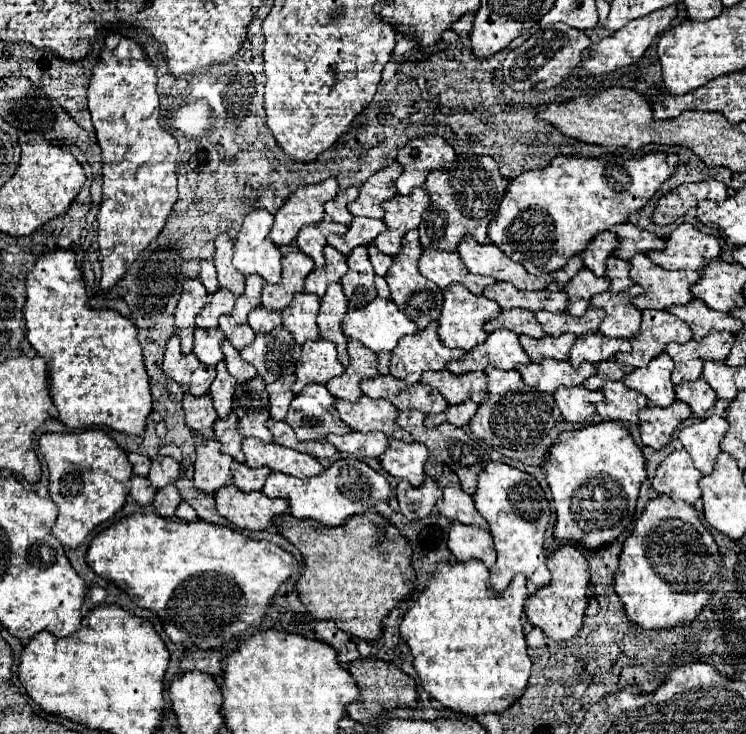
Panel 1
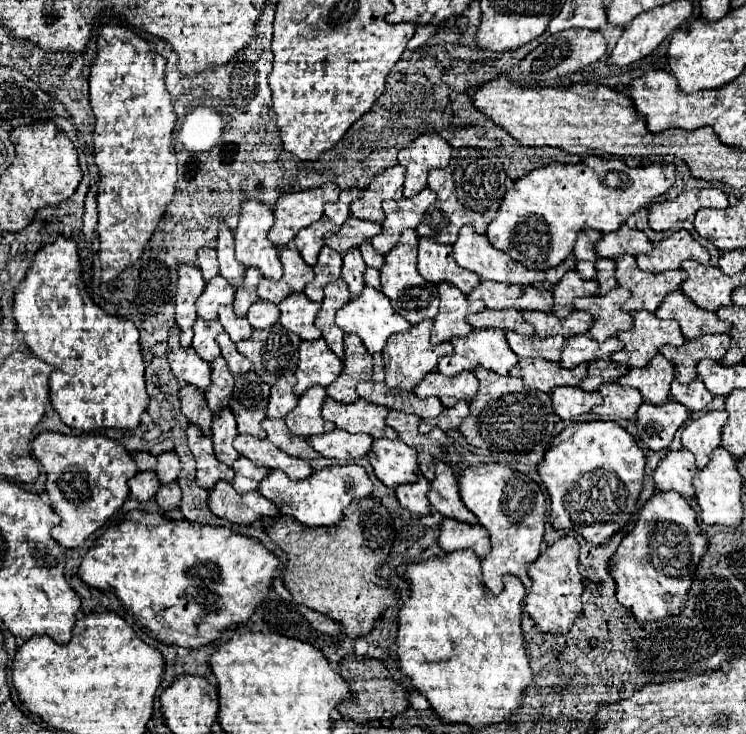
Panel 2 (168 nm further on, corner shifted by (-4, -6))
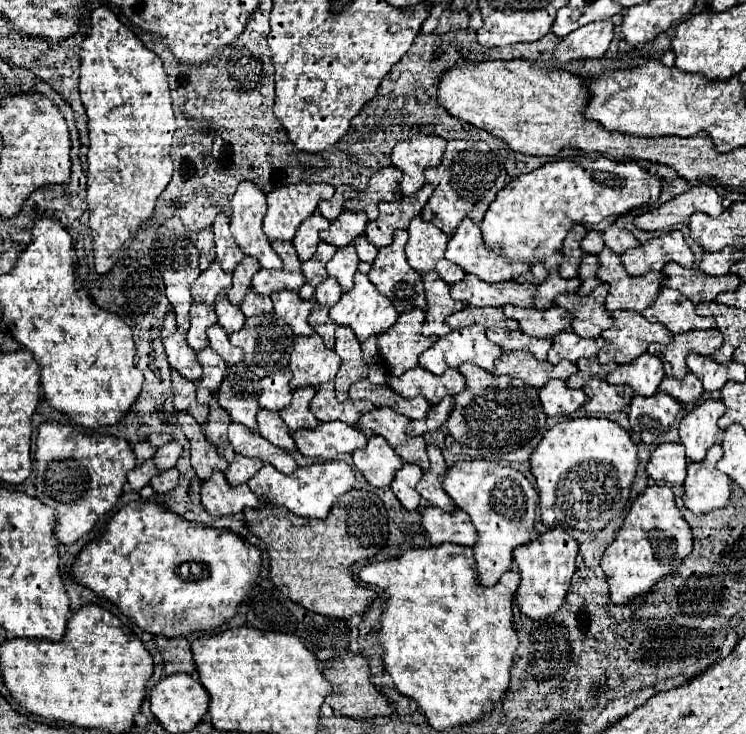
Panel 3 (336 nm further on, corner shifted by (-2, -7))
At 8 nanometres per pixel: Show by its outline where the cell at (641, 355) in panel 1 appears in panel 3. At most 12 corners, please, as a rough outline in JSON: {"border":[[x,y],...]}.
{"border":[[615,311],[599,363],[633,363],[673,333],[635,311]]}

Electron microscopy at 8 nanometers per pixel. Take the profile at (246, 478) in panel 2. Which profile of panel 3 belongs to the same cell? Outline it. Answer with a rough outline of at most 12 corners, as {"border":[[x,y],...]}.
{"border":[[235,455],[225,477],[231,487],[247,483],[261,459]]}

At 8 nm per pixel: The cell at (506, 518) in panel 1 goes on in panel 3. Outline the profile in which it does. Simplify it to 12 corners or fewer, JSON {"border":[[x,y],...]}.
{"border":[[457,461],[443,489],[471,517],[493,587],[533,539],[535,487],[493,461]]}

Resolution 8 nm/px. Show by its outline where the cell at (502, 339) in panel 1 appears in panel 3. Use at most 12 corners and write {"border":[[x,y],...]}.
{"border":[[485,327],[453,329],[419,363],[443,375],[461,363],[491,371],[503,349]]}

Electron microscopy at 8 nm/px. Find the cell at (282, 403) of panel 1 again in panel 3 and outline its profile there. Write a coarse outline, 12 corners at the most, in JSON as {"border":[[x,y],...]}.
{"border":[[289,371],[263,377],[259,405],[283,411],[293,395]]}

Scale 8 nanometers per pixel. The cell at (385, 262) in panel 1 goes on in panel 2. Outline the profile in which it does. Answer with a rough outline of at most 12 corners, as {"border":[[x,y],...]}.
{"border":[[369,240],[359,246],[367,266],[383,266],[383,254],[371,246]]}

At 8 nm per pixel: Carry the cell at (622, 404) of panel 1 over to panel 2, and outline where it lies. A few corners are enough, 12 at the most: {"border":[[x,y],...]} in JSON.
{"border":[[605,382],[597,390],[601,418],[633,420],[643,404],[639,390]]}

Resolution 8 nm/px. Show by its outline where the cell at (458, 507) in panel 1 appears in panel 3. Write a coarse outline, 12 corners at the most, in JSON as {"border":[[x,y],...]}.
{"border":[[427,447],[429,471],[417,491],[431,505],[455,513],[453,499],[443,491],[447,465],[441,449]]}

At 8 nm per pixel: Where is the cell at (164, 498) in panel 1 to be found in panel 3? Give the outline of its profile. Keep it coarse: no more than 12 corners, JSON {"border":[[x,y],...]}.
{"border":[[177,469],[161,471],[151,479],[157,495],[165,495],[179,479]]}

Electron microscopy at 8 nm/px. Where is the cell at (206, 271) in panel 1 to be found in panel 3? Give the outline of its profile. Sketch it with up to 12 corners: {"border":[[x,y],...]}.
{"border":[[211,229],[199,231],[195,247],[201,269],[215,261]]}

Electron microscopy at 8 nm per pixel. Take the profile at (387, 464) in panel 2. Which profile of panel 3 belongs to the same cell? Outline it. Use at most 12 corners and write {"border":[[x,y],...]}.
{"border":[[381,435],[353,453],[373,487],[387,487],[403,465]]}

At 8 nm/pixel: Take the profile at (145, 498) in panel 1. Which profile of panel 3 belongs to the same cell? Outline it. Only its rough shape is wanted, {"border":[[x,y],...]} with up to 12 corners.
{"border":[[153,461],[135,467],[127,473],[133,491],[149,485],[159,471]]}

